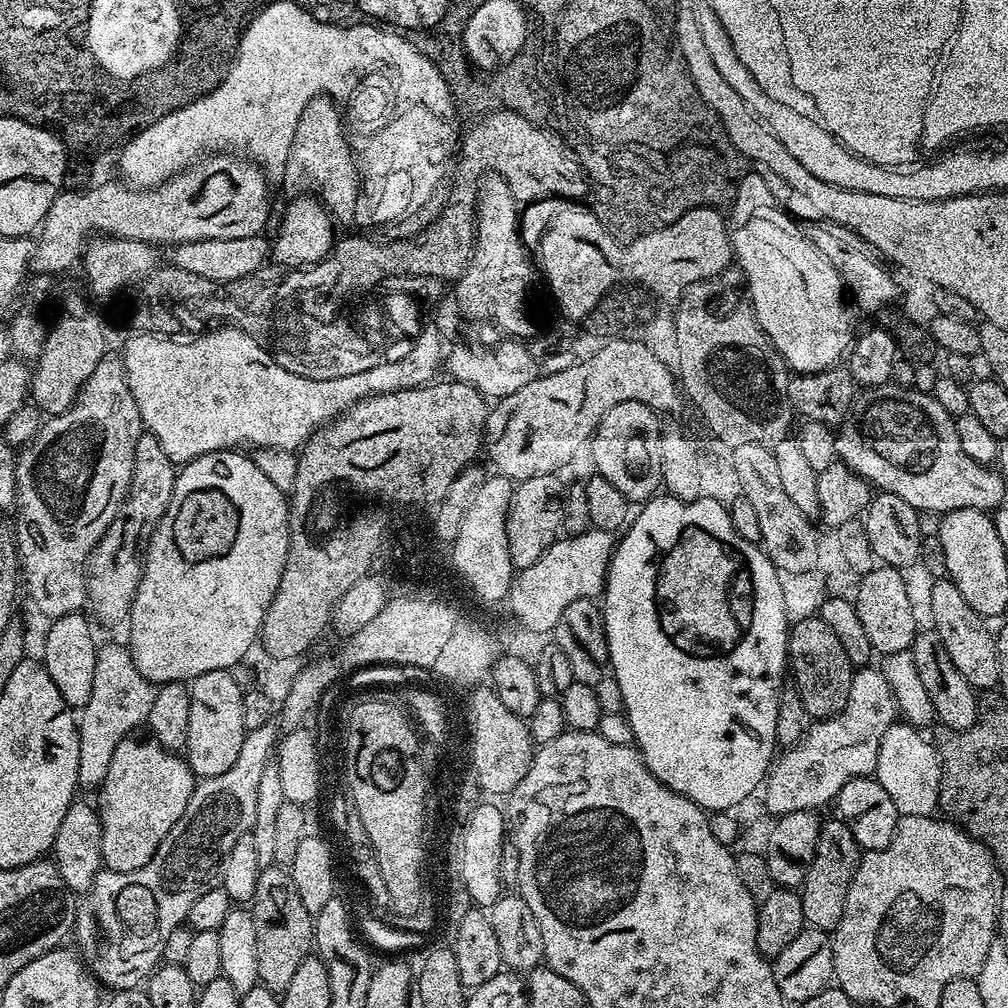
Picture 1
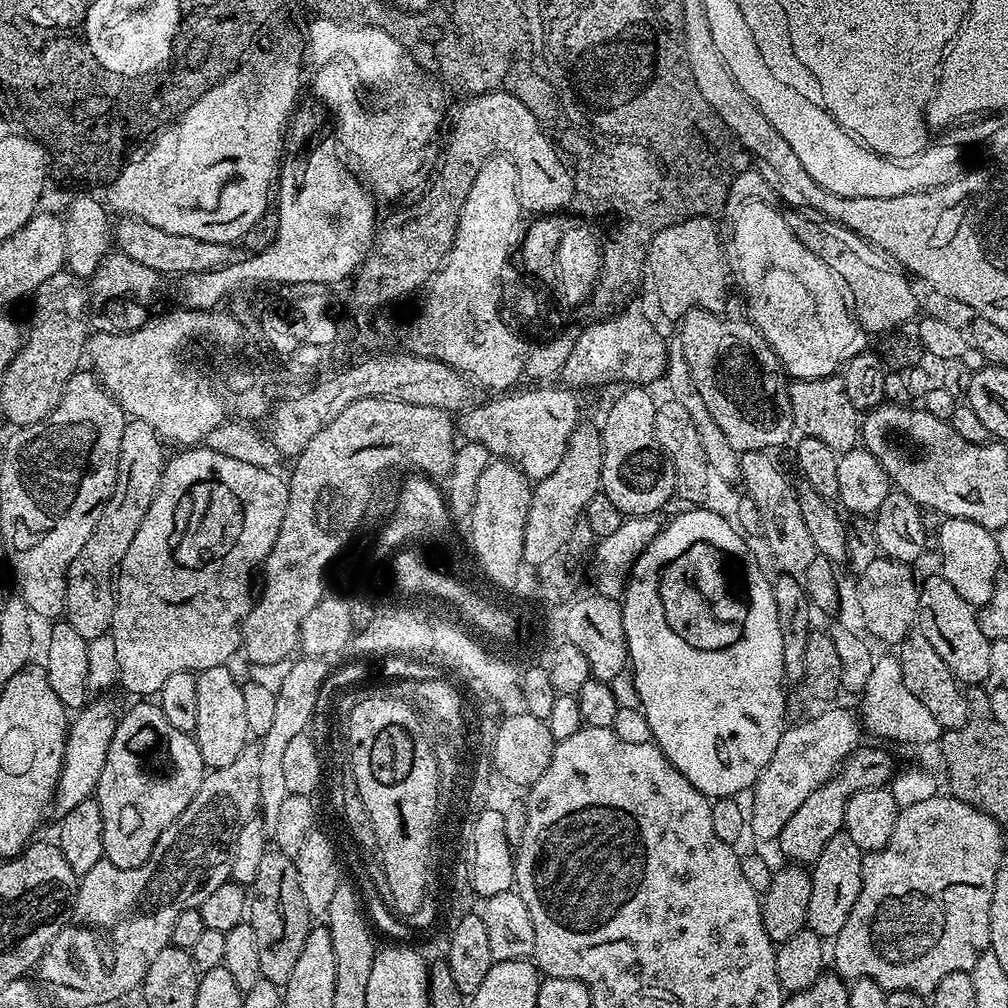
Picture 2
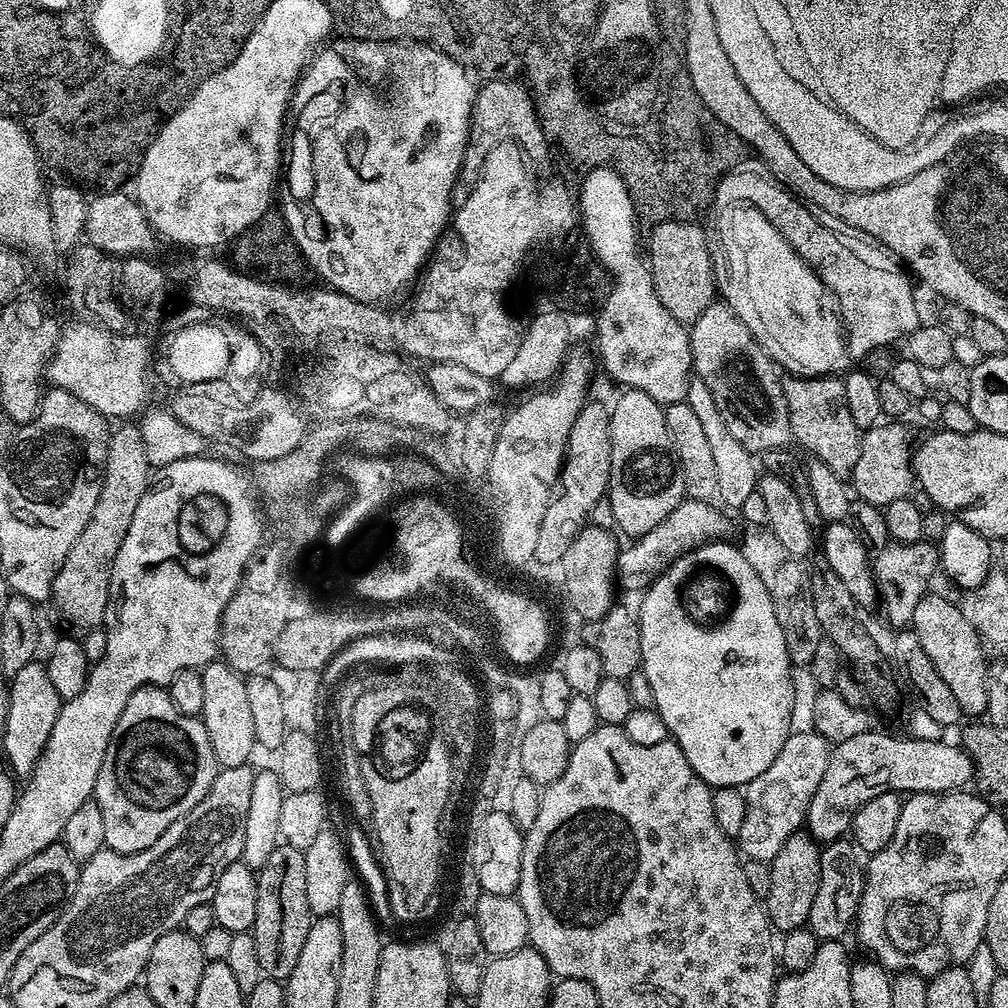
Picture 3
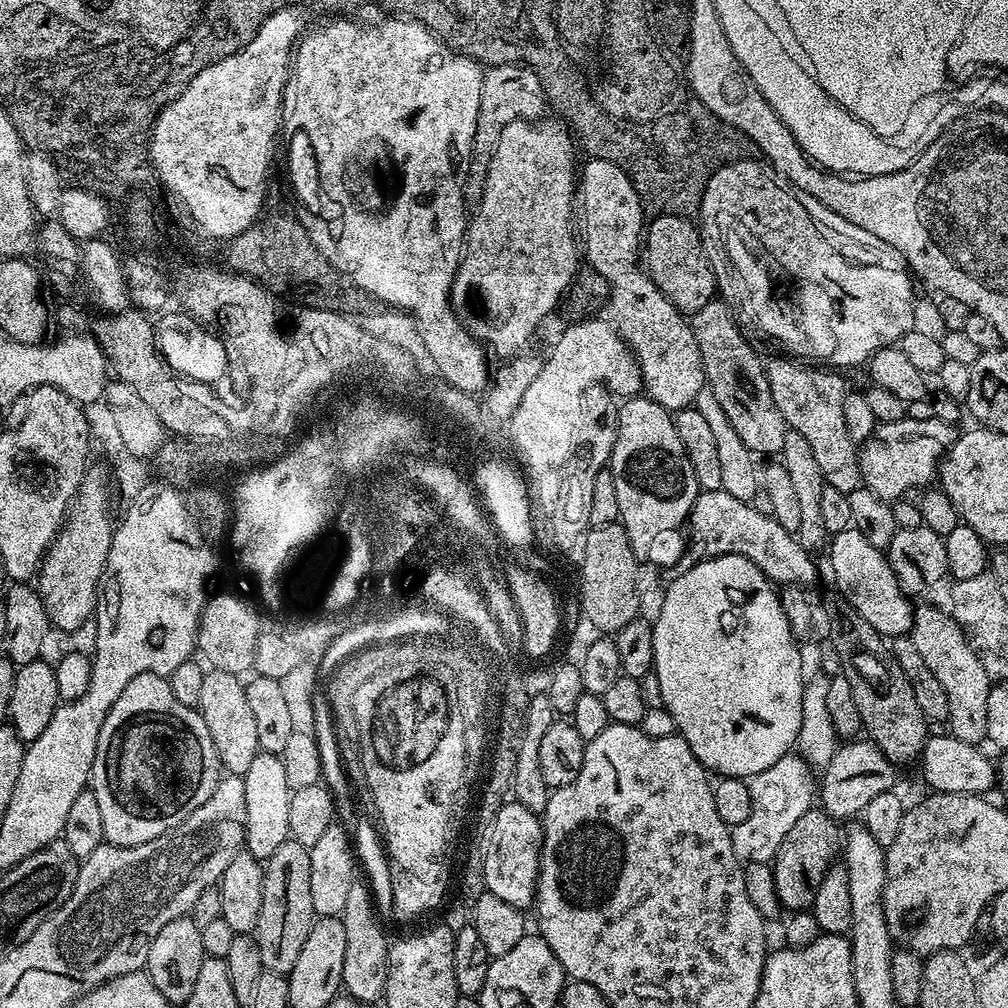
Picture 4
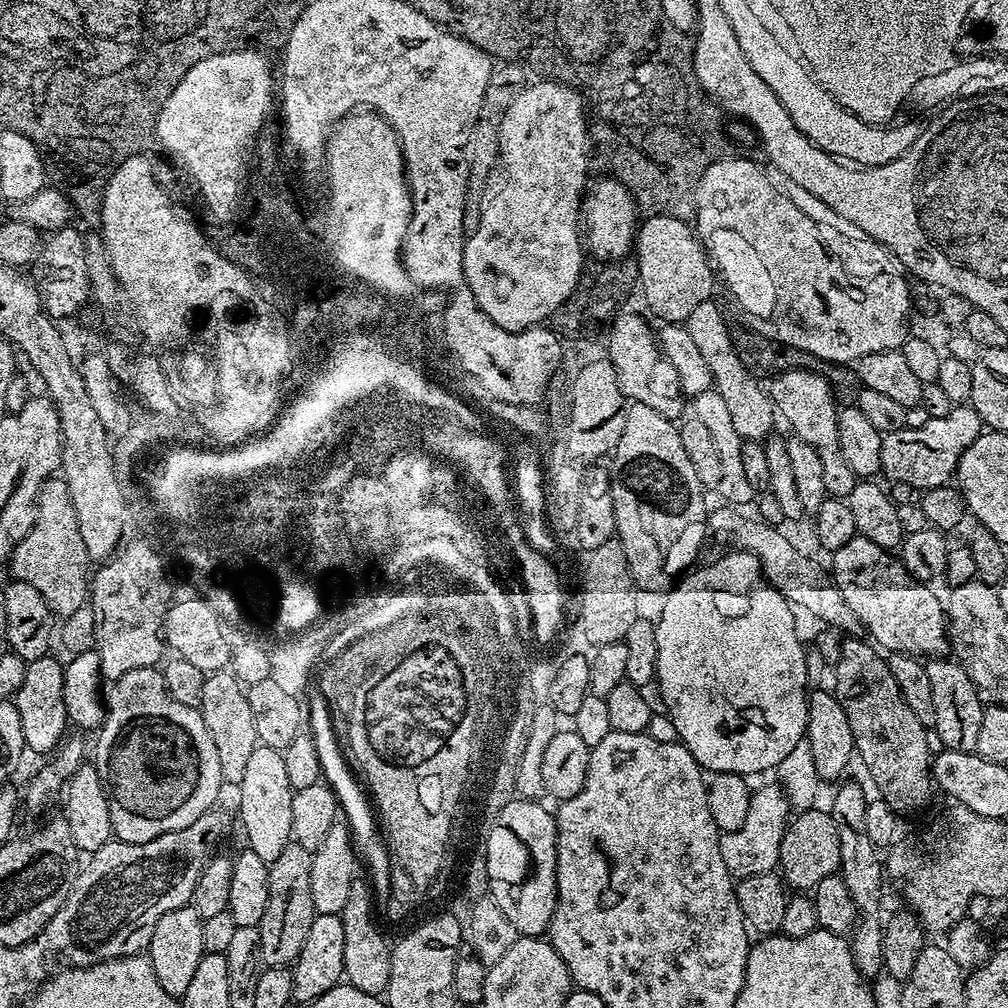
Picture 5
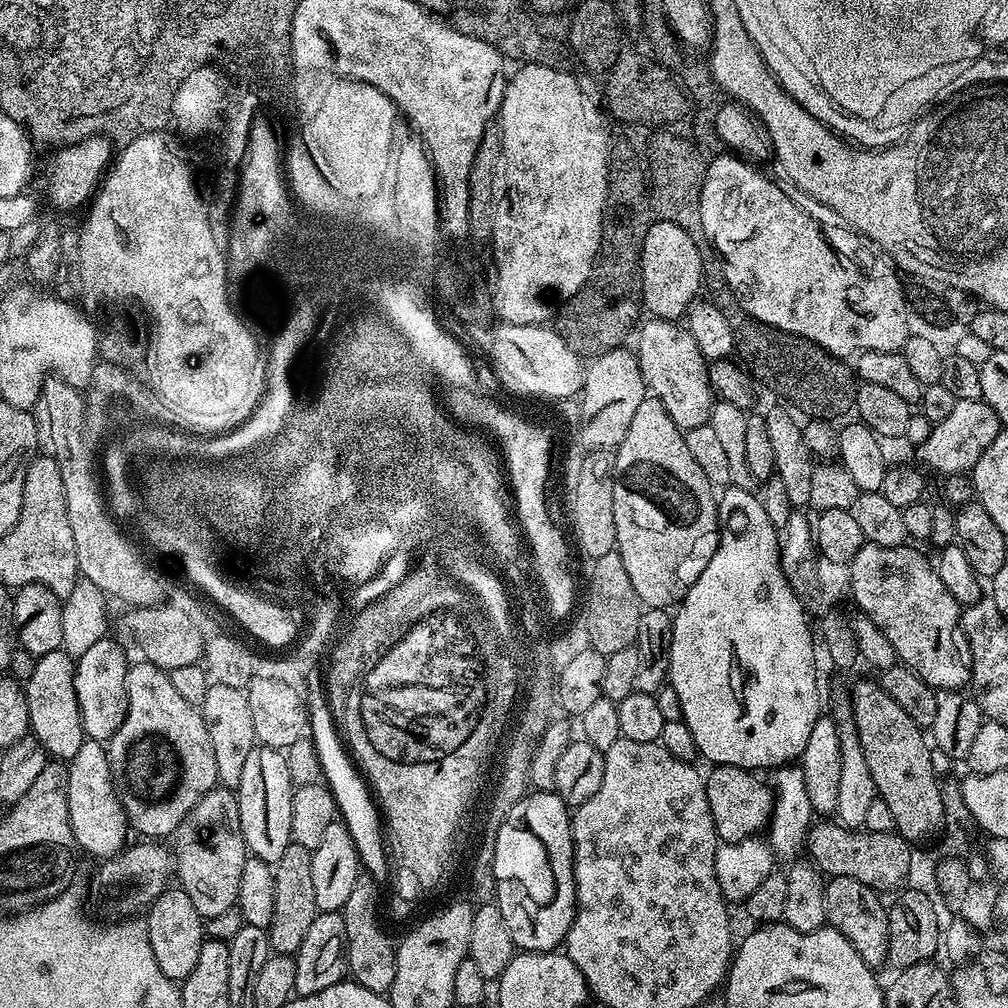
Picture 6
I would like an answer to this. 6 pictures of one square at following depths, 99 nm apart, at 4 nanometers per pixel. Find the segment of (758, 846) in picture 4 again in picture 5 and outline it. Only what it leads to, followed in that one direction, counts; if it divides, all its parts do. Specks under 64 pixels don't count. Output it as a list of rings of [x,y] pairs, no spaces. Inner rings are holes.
[[[771,783],[749,795],[746,822],[742,822],[738,830],[721,835],[722,862],[726,862],[733,878],[766,874],[779,865],[782,838],[790,823],[790,805],[779,783]]]

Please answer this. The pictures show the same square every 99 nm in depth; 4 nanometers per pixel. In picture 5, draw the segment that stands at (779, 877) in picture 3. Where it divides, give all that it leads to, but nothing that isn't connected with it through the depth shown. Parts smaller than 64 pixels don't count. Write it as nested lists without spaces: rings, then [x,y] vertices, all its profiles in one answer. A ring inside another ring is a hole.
[[[823,807],[808,808],[804,812],[796,812],[791,817],[787,830],[784,831],[782,846],[780,847],[779,871],[782,879],[789,889],[812,890],[818,882],[827,876],[835,876],[840,871],[840,843],[836,837],[836,827],[831,811],[822,810]]]

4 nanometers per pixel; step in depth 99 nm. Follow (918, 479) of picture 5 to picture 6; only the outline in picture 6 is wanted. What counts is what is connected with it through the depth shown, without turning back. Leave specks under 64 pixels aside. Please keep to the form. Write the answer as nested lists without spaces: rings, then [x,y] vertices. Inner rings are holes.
[[[982,398],[972,401],[957,400],[954,411],[943,420],[932,425],[932,433],[924,444],[919,445],[920,460],[928,468],[941,472],[941,477],[971,473],[973,466],[982,458],[986,446],[998,438],[1001,430],[1000,419]]]

